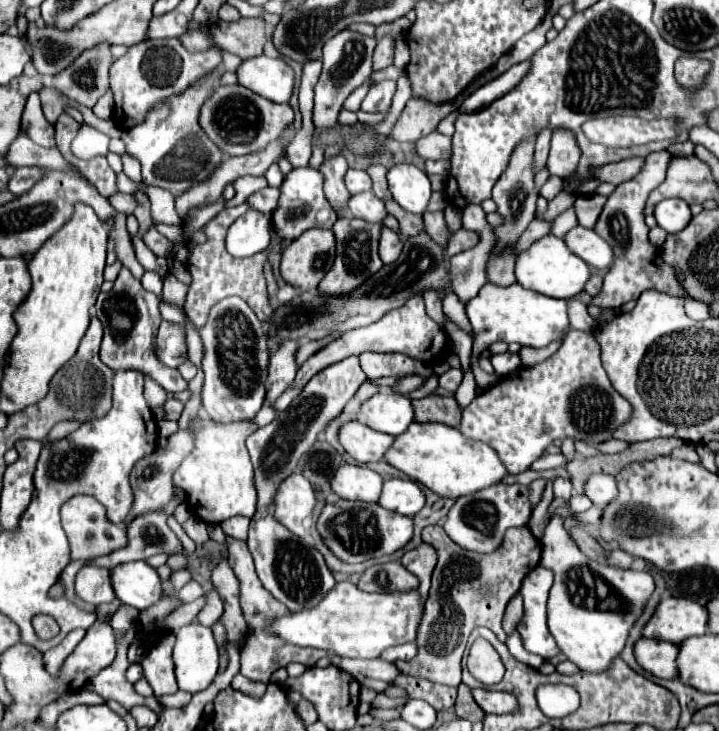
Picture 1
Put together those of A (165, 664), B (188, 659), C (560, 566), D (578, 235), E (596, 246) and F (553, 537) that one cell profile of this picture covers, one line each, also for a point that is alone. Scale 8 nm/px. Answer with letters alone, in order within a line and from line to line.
A
B
C F
D E

